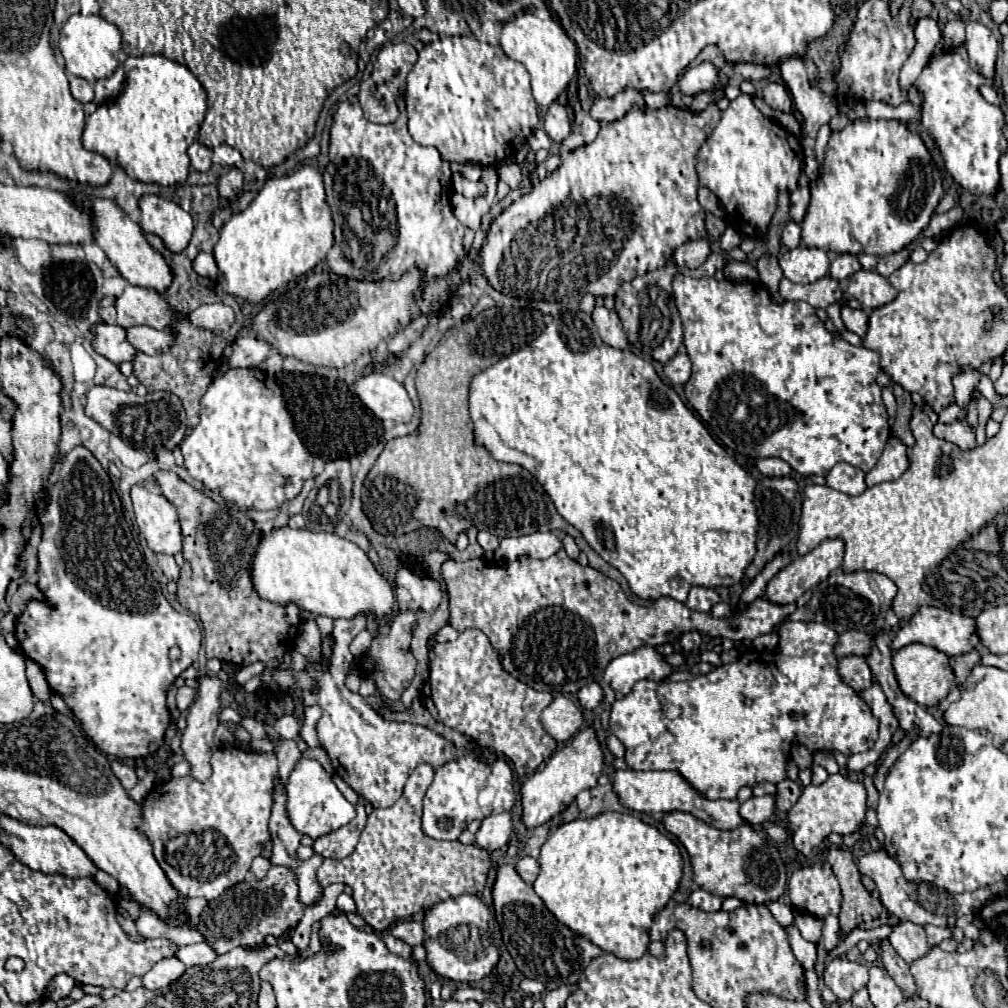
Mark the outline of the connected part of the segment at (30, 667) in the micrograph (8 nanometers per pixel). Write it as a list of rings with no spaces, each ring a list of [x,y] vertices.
[[[34,660],[26,662],[26,676],[28,676],[28,682],[30,682],[30,688],[32,688],[34,696],[46,704],[50,700],[52,690],[50,690],[50,686],[46,682],[46,676],[44,676],[42,668]]]

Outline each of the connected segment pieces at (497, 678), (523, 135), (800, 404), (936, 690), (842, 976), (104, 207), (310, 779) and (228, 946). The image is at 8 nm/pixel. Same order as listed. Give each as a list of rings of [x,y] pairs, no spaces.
[[[469,628],[454,642],[436,644],[429,665],[422,702],[435,720],[474,738],[480,746],[502,752],[514,764],[516,774],[534,774],[552,756],[556,740],[540,724],[540,714],[552,702],[552,694],[538,692],[506,672],[484,632]]]
[[[446,36],[424,46],[416,66],[408,74],[406,114],[408,130],[418,144],[434,146],[444,160],[460,164],[478,162],[482,166],[494,166],[504,160],[510,150],[516,154],[540,124],[528,70],[508,58],[500,46],[490,46],[474,36]]]
[[[676,274],[672,280],[674,290],[674,302],[682,320],[684,328],[684,346],[688,350],[688,356],[692,360],[692,376],[688,384],[684,386],[686,398],[692,404],[692,408],[700,414],[702,422],[708,426],[708,430],[722,442],[722,446],[746,454],[746,456],[780,456],[786,460],[796,472],[804,476],[820,474],[826,476],[834,464],[848,462],[852,466],[858,466],[860,470],[868,472],[874,468],[876,460],[880,458],[880,452],[884,450],[888,438],[890,438],[890,426],[888,426],[888,412],[882,402],[882,388],[876,384],[876,376],[880,372],[880,356],[874,350],[868,350],[864,346],[852,346],[842,336],[834,336],[830,330],[826,330],[824,322],[816,316],[814,308],[804,302],[774,302],[768,294],[768,290],[762,284],[742,282],[734,284],[730,280],[716,280],[716,278],[690,278],[684,274]]]
[[[908,644],[908,646],[902,646],[900,650],[896,650],[894,652],[894,672],[896,672],[896,680],[902,688],[902,692],[924,708],[938,706],[948,696],[950,688],[956,686],[950,658],[944,652],[940,652],[932,646],[924,646],[924,644]]]
[[[836,958],[826,966],[822,978],[838,998],[838,1004],[844,1004],[852,998],[854,992],[866,987],[869,971],[864,964],[858,964],[846,958]]]
[[[88,200],[88,206],[92,206],[92,216],[96,224],[94,240],[106,252],[110,262],[118,268],[122,278],[126,278],[134,286],[144,286],[144,288],[154,288],[158,292],[166,292],[172,284],[170,266],[164,260],[164,256],[148,244],[140,224],[132,222],[122,208],[116,208],[116,204],[112,204],[112,200]]]
[[[302,758],[296,764],[294,772],[288,778],[286,794],[288,794],[288,818],[292,820],[294,828],[300,834],[308,834],[314,840],[346,826],[356,816],[354,806],[342,796],[342,792],[332,782],[330,774],[316,760]]]
[[[272,866],[264,880],[256,880],[252,874],[248,878],[224,892],[224,896],[210,900],[208,908],[200,914],[198,930],[206,936],[208,944],[218,952],[230,952],[236,946],[258,946],[264,944],[264,936],[282,936],[288,928],[294,928],[302,914],[304,904],[298,900],[296,874],[284,866]]]

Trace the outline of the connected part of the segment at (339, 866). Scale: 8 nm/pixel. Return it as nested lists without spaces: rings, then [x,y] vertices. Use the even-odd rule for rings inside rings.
[[[418,764],[404,786],[400,800],[390,808],[376,808],[368,816],[354,852],[342,860],[324,860],[318,868],[318,882],[322,888],[332,882],[352,886],[357,913],[374,926],[374,930],[384,930],[398,920],[430,910],[452,896],[480,894],[486,886],[492,868],[488,850],[478,848],[476,844],[466,846],[458,840],[432,840],[420,832],[420,800],[424,798],[432,776],[434,770],[430,764]]]

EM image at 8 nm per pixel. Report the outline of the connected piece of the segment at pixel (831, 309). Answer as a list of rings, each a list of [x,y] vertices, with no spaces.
[[[834,303],[830,305],[827,309],[828,317],[832,320],[838,332],[843,332],[846,330],[845,325],[843,325],[843,321],[841,319],[840,311],[841,306],[839,303]]]

